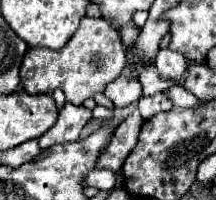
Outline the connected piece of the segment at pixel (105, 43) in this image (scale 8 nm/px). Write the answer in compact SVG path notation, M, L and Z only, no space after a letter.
M83 17L79 29L75 31L75 35L59 51L53 51L53 49L27 49L27 53L23 57L23 63L21 63L21 73L19 75L21 75L21 87L31 95L51 93L53 89L63 89L67 101L71 101L75 105L81 105L85 99L93 97L95 93L101 93L107 83L117 79L121 75L123 65L125 65L125 49L123 49L119 31L109 21L105 21L101 17L97 17L97 19Z

